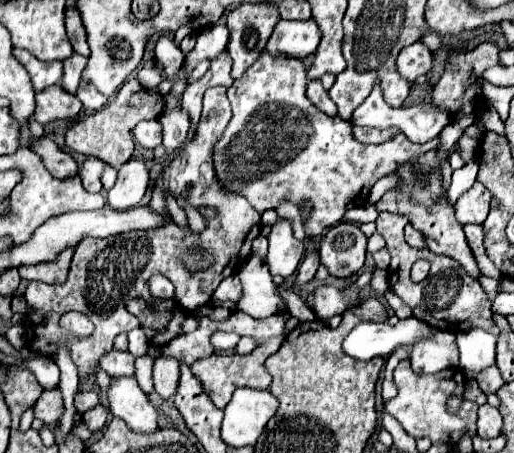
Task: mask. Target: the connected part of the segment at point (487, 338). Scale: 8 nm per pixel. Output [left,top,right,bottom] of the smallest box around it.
[457,328,497,378]

